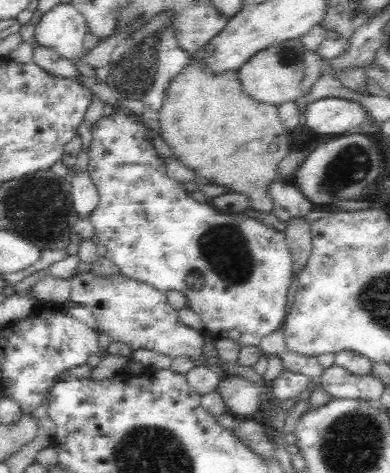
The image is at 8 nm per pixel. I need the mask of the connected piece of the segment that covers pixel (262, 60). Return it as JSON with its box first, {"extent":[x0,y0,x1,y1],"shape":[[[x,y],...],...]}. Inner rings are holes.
{"extent":[238,41,305,106],"shape":[[[294,41],[294,47],[285,50],[282,44],[270,45],[258,53],[254,53],[244,66],[238,69],[243,90],[257,102],[279,106],[286,101],[295,101],[301,93],[302,79],[304,79],[303,55],[305,48],[300,41]]]}

